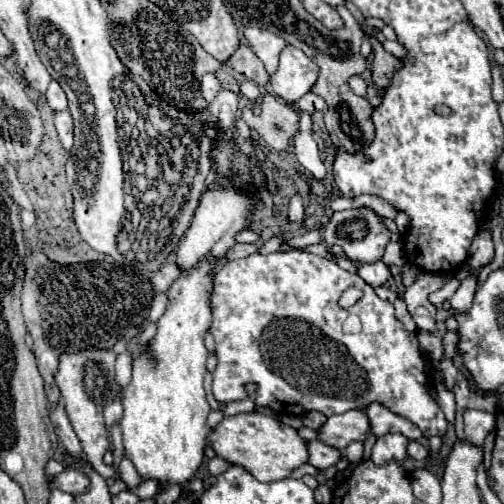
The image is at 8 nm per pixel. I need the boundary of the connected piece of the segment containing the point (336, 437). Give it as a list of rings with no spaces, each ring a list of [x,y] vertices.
[[[348,410],[344,414],[330,416],[320,428],[320,440],[328,446],[344,450],[354,440],[364,440],[370,432],[370,420],[364,410]]]

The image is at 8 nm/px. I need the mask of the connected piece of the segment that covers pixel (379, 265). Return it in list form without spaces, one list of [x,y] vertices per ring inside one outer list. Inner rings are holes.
[[[380,260],[376,264],[360,264],[358,266],[358,276],[368,282],[370,286],[384,286],[388,276],[390,276],[390,270],[388,266]]]

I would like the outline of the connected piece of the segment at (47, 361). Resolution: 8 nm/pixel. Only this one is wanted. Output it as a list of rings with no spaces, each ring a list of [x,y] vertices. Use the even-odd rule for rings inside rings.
[[[40,250],[28,256],[24,286],[22,286],[22,312],[24,312],[28,332],[34,338],[34,354],[50,402],[60,400],[60,390],[54,380],[60,354],[80,352],[88,348],[98,348],[98,350],[112,348],[118,340],[126,338],[138,324],[142,324],[148,318],[152,296],[154,296],[154,286],[148,276],[132,270],[130,266],[116,264],[114,260],[108,258],[96,262],[84,262],[84,264],[58,264],[48,260],[46,254]]]

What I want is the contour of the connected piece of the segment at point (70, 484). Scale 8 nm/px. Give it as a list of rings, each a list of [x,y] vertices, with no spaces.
[[[64,470],[58,476],[52,476],[48,480],[48,486],[50,486],[50,490],[58,488],[68,494],[80,494],[88,488],[88,478],[84,478],[84,474],[80,474],[76,470]]]

